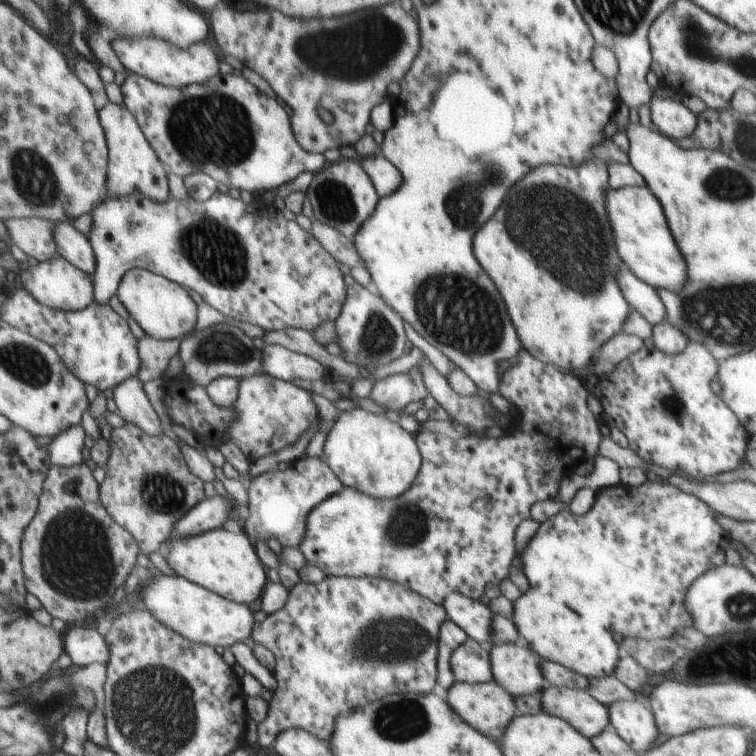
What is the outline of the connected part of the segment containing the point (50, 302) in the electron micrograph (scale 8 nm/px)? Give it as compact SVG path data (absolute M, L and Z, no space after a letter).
M55 255L49 260L31 265L19 272L21 283L44 305L64 311L78 311L95 302L96 284L94 276L67 260L63 255Z

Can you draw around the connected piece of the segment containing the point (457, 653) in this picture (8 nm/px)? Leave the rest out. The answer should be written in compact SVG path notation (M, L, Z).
M469 637L451 651L448 663L455 681L473 684L492 680L489 652Z

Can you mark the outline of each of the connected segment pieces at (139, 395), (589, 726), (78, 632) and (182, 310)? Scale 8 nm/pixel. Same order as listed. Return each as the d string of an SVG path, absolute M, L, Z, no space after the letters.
M139 375L130 376L113 388L113 399L125 422L136 424L147 434L157 436L163 432L162 420L149 400L143 383Z
M546 685L537 693L540 694L541 712L566 721L587 739L603 732L609 724L606 706L583 689Z
M85 623L71 627L66 634L64 647L73 664L86 667L95 663L107 666L110 648L95 625Z
M145 270L126 272L119 285L118 298L140 327L159 340L182 340L197 326L197 302L187 289L166 276Z

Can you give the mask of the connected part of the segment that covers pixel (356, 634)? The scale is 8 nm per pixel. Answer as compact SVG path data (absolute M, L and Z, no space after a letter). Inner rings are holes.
M331 575L319 583L299 581L288 588L282 608L255 622L251 632L250 640L261 643L274 656L271 674L276 682L268 700L266 718L256 724L258 748L271 746L279 732L287 729L301 729L327 742L334 720L345 710L350 712L351 708L379 700L379 696L429 695L435 686L438 628L445 618L442 605L404 585L377 577Z

